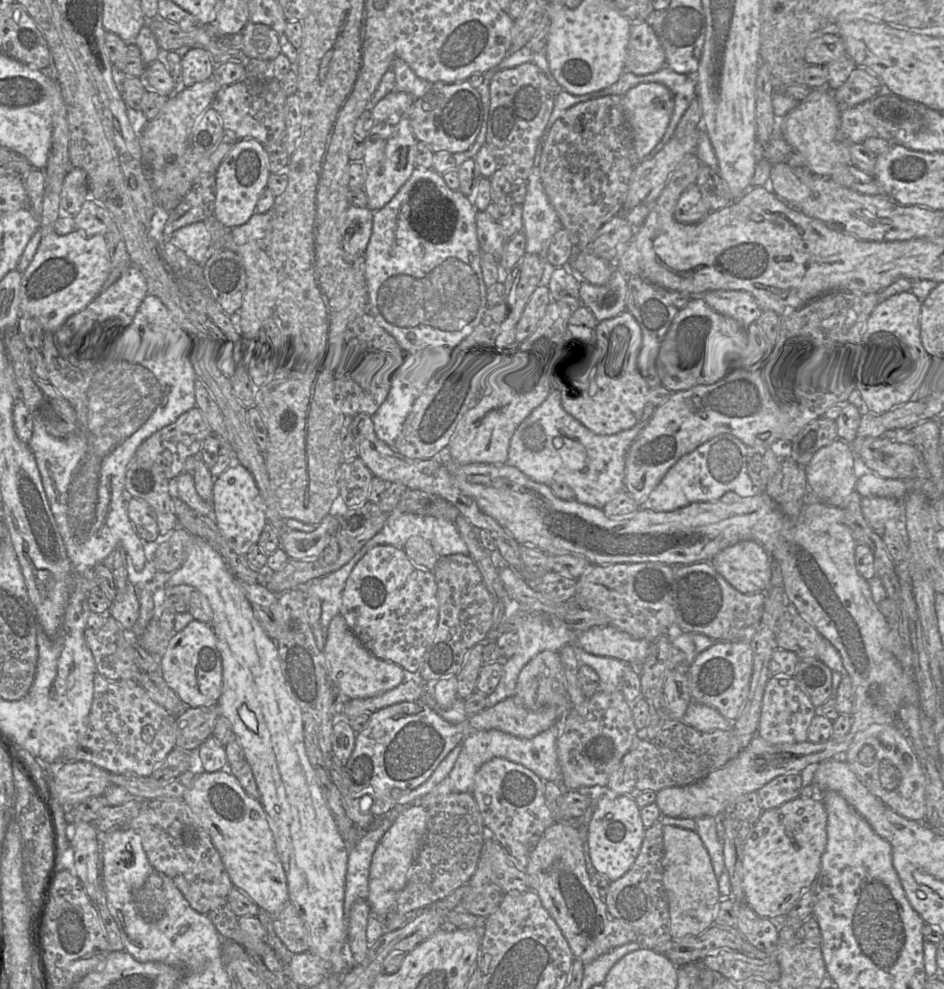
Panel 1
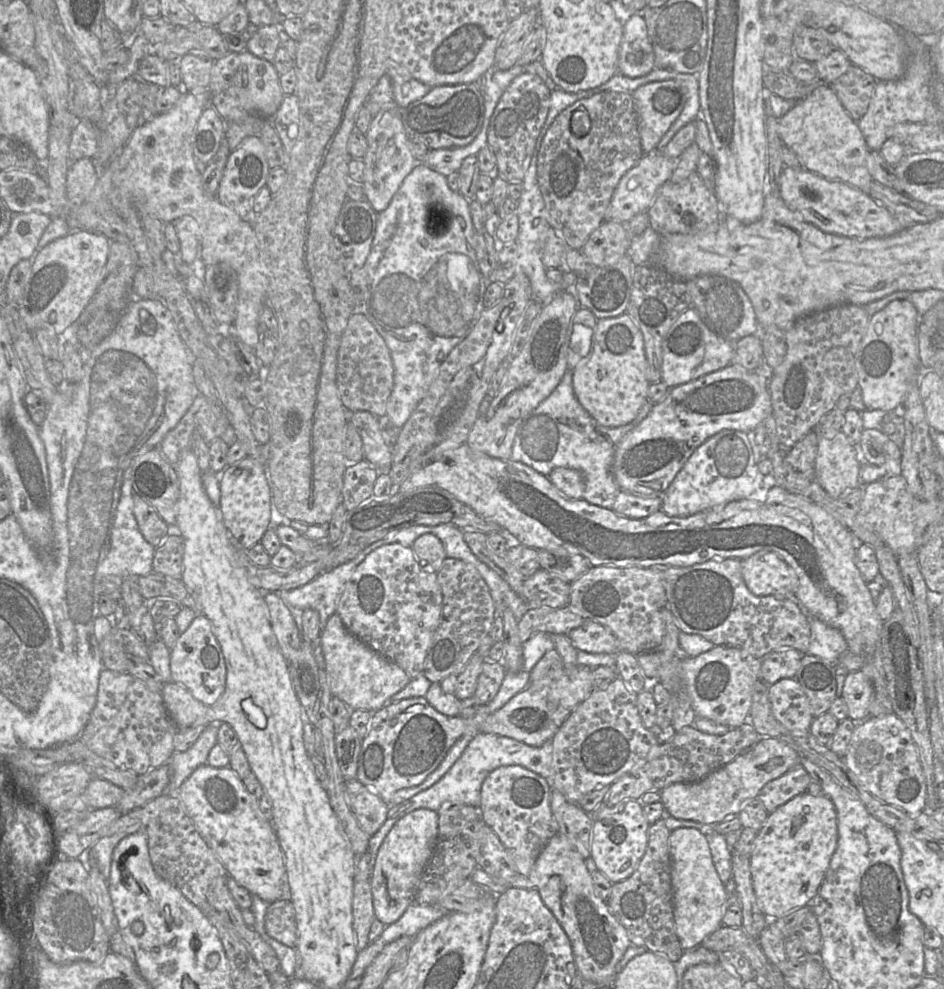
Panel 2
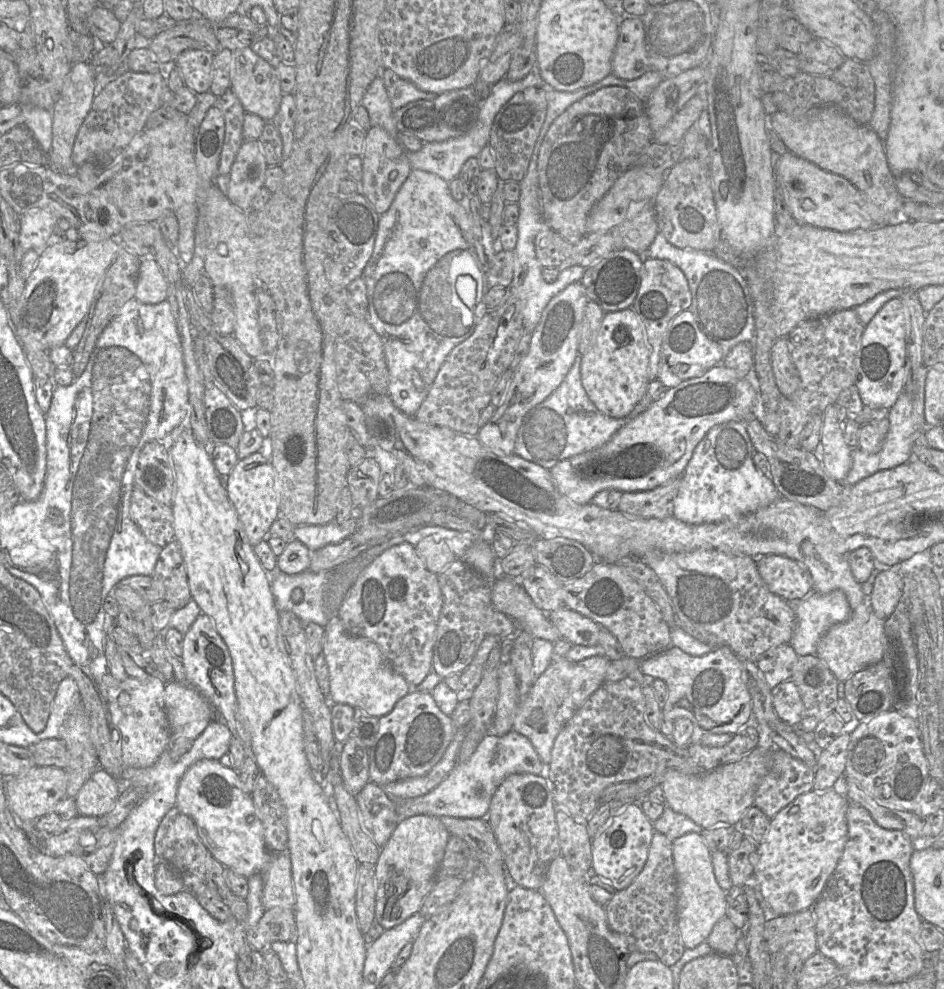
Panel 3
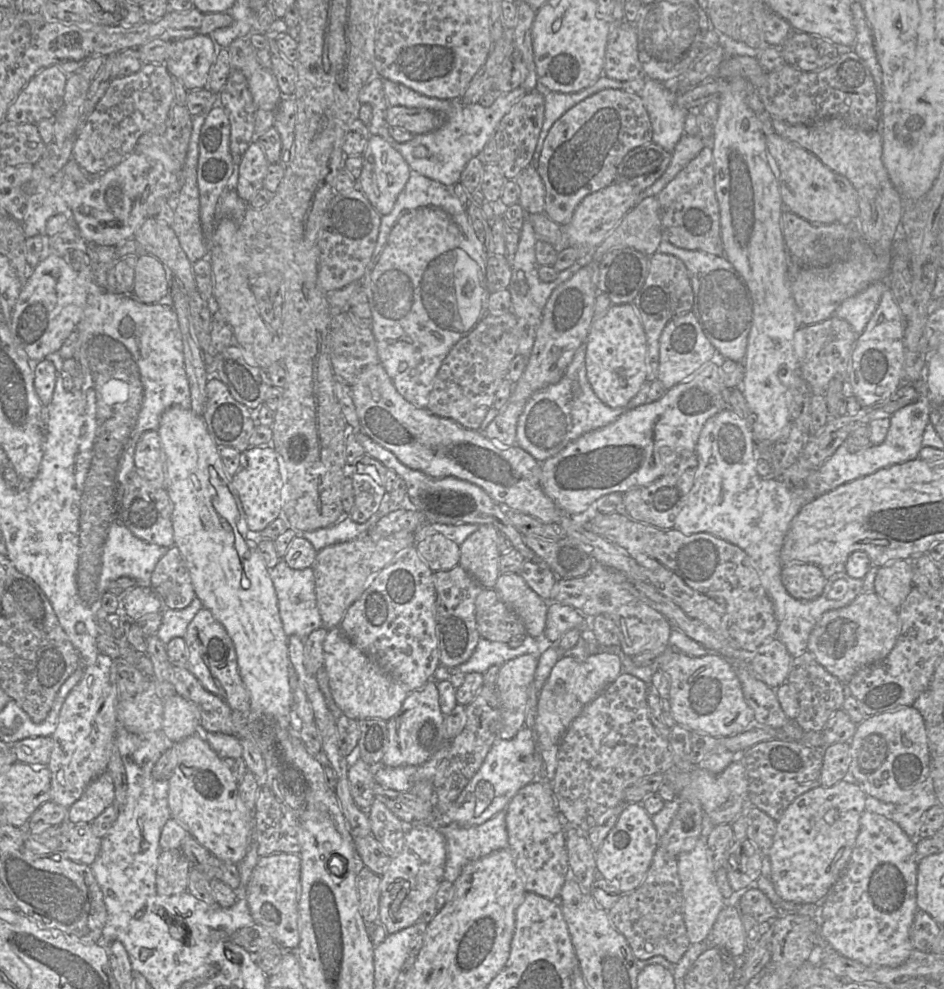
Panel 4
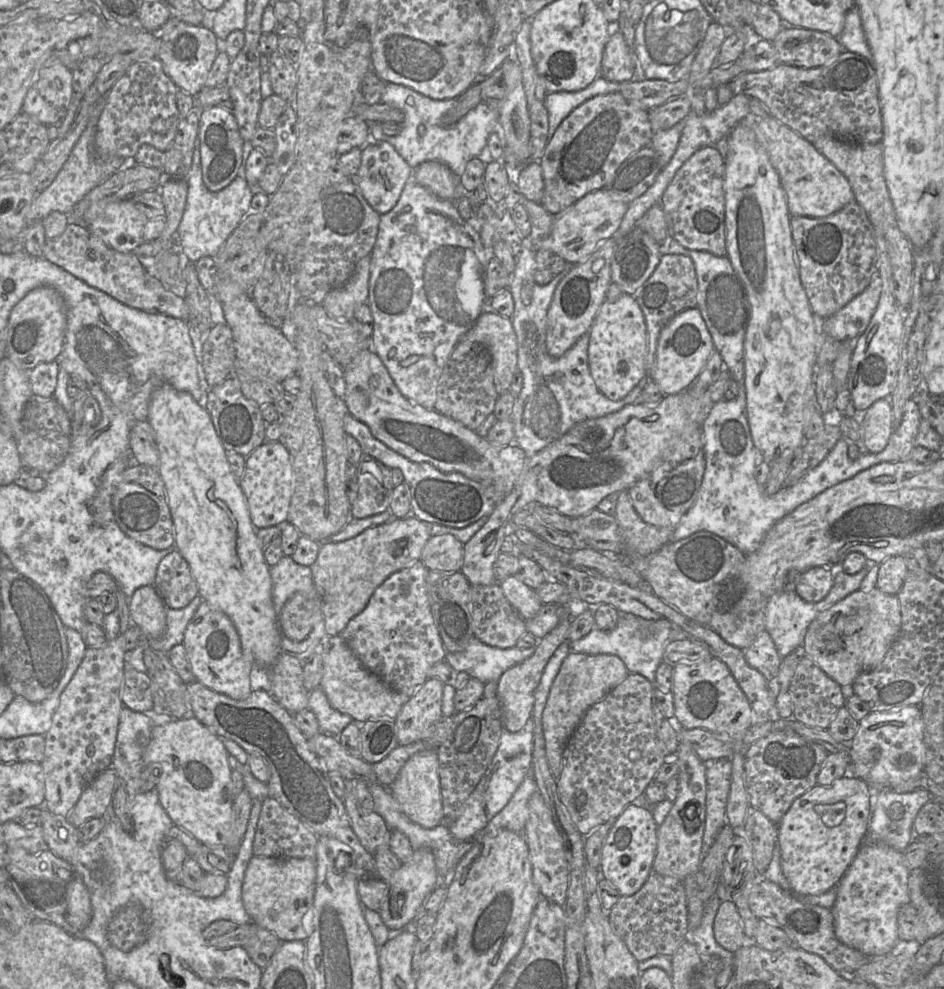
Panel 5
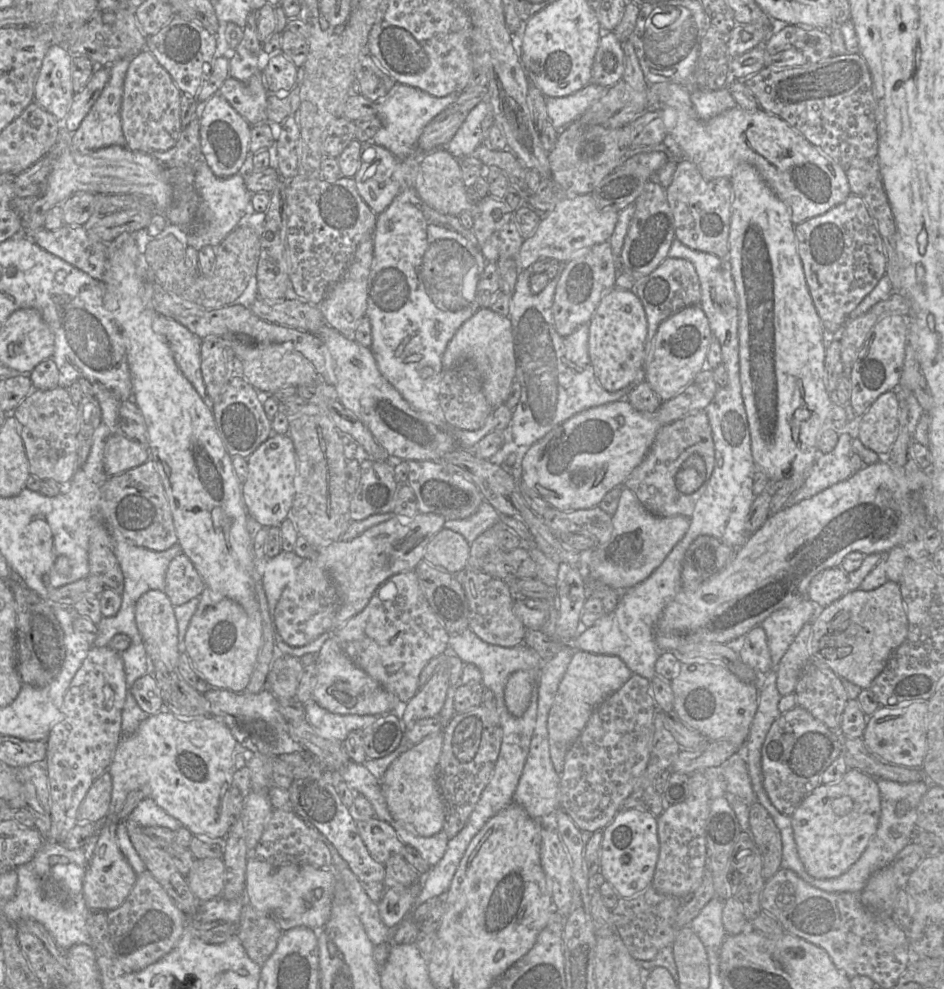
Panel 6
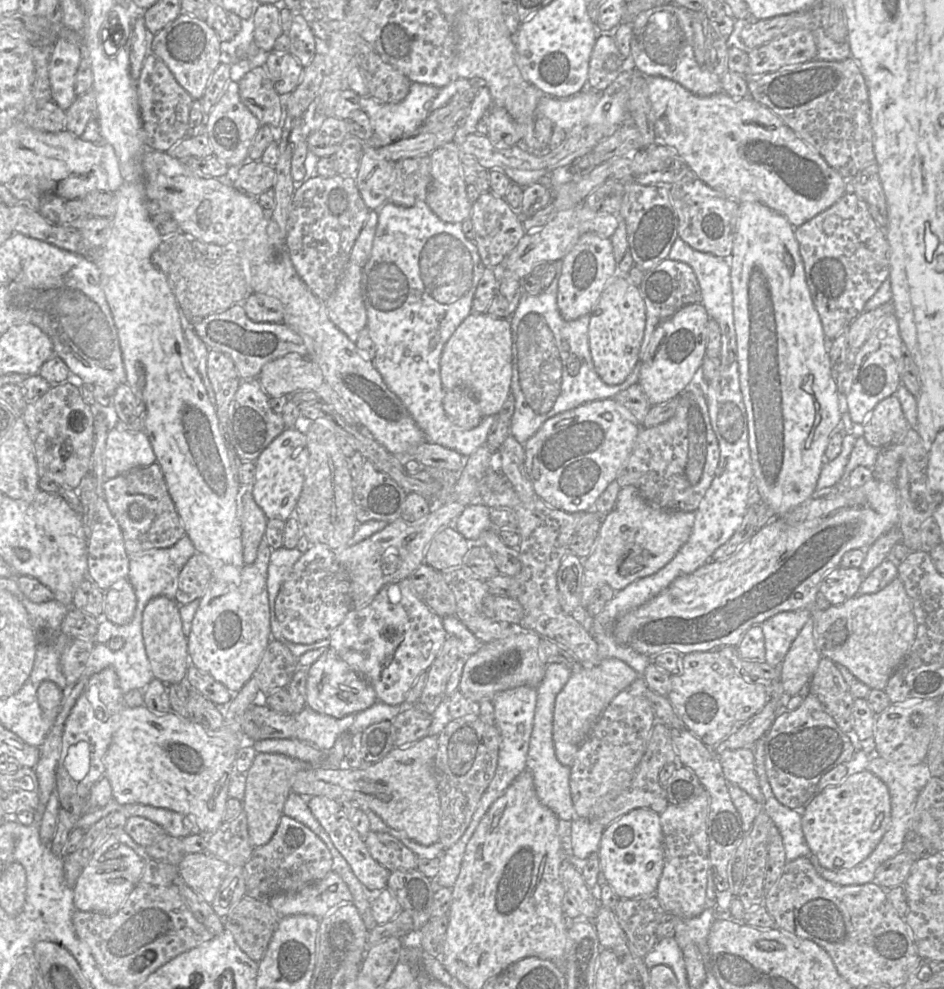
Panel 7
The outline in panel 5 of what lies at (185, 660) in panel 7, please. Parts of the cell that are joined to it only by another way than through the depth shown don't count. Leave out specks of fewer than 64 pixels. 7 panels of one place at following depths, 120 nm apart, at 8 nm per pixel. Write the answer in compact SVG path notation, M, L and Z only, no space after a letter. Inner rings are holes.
M154 586L136 589L129 599L128 607L132 623L138 626L147 638L156 639L163 635L166 629L167 606Z

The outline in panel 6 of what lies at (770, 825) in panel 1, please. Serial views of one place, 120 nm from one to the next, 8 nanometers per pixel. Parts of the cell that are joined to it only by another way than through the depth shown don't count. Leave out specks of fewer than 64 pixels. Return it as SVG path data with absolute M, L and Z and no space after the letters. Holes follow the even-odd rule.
M848 769L840 780L820 784L810 792L791 815L797 852L807 873L815 879L837 878L845 873L859 859L874 835L880 812L880 792L876 779L855 769Z

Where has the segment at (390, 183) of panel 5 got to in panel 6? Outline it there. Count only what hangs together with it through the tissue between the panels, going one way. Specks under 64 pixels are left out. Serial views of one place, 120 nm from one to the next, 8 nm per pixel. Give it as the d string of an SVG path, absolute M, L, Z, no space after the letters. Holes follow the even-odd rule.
M372 142L362 144L360 167L353 178L361 198L377 216L401 192L395 179L399 161L382 146Z

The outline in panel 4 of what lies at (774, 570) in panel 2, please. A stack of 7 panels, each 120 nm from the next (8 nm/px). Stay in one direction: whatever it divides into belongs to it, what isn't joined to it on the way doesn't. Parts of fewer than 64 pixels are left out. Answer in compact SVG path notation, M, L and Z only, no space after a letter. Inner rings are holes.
M801 562L783 565L781 579L787 592L800 600L812 600L820 596L827 581L821 567Z

